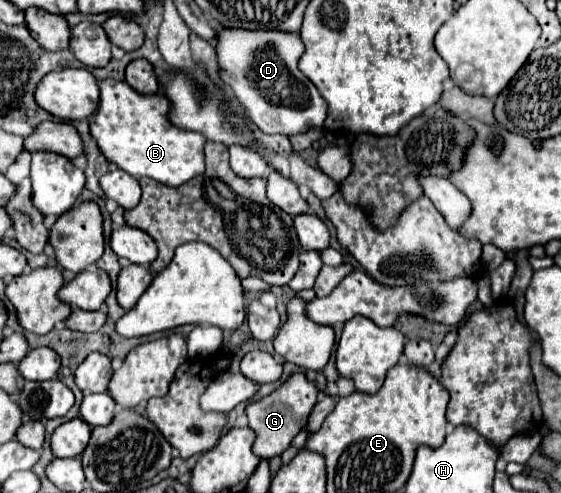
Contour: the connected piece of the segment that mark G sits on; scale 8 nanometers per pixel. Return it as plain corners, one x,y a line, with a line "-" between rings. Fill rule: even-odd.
292,373
278,389
274,389
268,397
260,401
252,401
246,405
248,415
248,427
256,433
256,441
252,445
252,451
260,459
272,459
276,455
282,455
284,449
290,447
292,439
300,433
300,429
306,425
312,407
316,405
318,389
312,381
306,379
304,373

